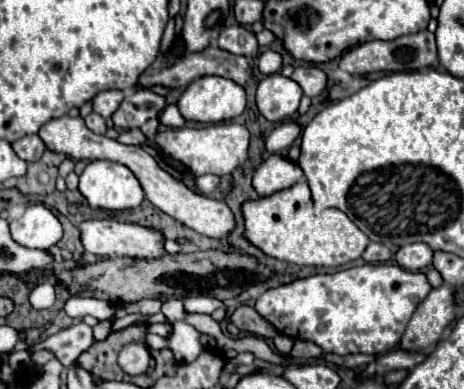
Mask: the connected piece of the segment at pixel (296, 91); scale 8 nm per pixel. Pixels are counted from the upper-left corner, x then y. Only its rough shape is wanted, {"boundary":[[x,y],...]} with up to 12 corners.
{"boundary":[[274,73],[260,81],[256,105],[268,121],[298,111],[304,91]]}

